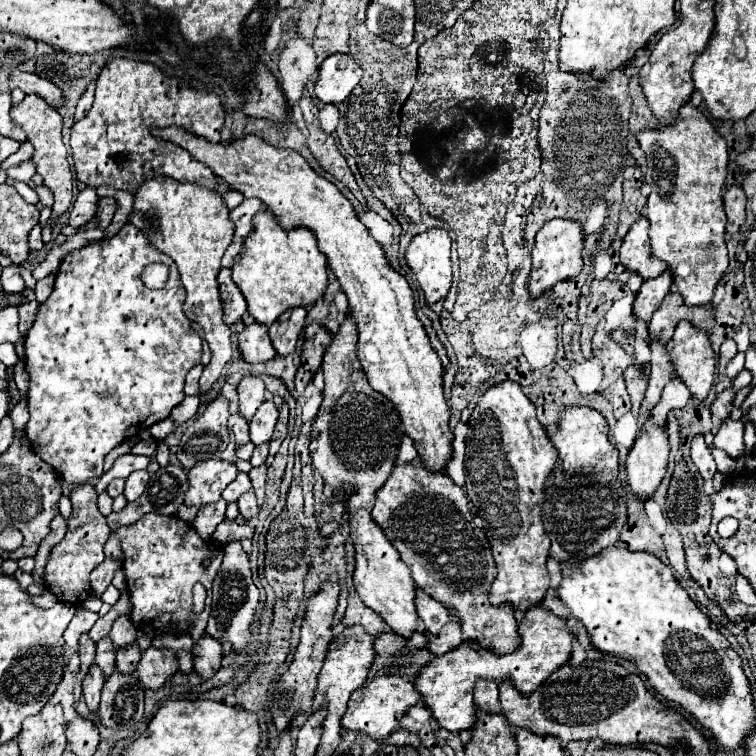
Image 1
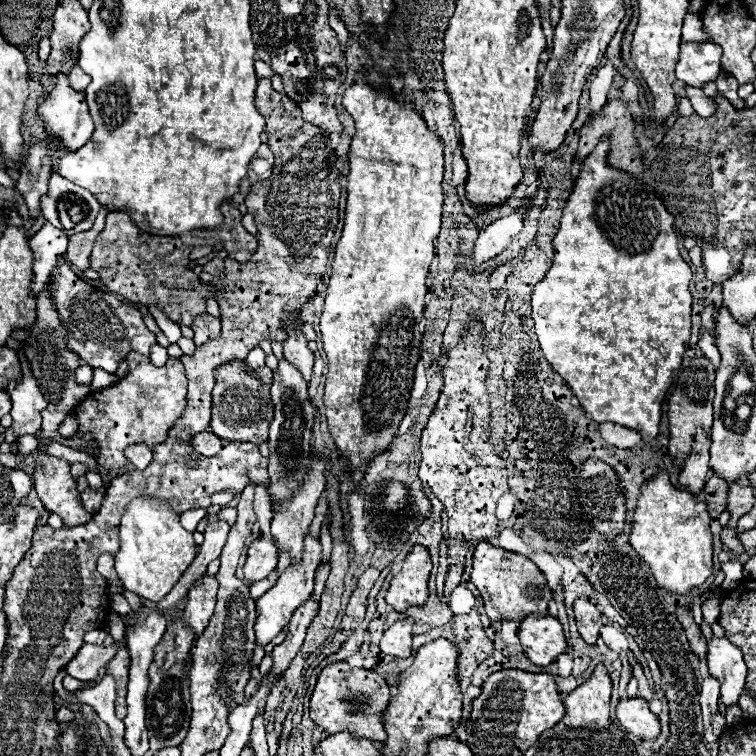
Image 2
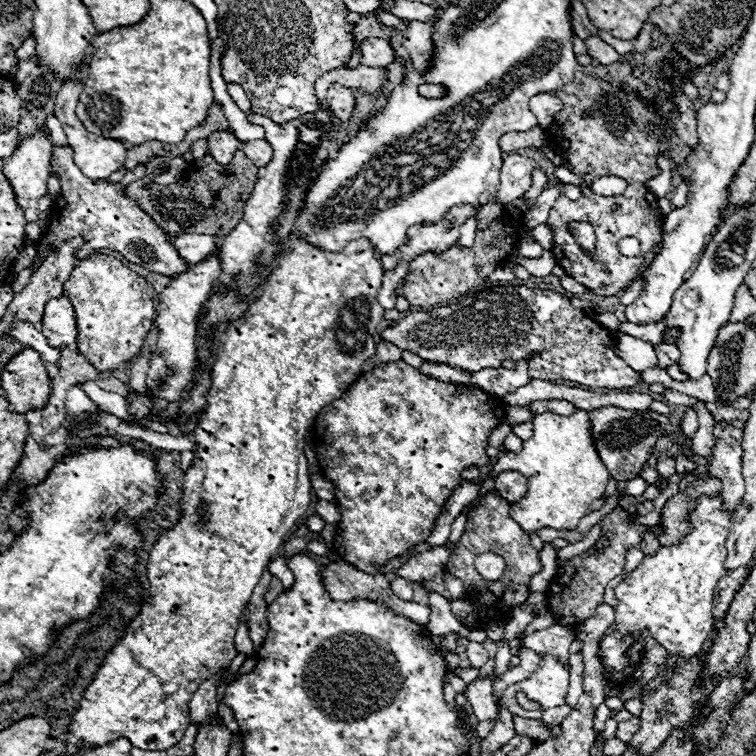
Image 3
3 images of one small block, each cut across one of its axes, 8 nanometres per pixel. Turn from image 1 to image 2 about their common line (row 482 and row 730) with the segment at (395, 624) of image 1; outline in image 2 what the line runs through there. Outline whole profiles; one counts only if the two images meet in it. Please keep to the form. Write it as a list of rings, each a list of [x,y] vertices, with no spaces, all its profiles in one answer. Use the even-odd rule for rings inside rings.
[[[334,662],[326,666],[318,676],[316,688],[310,698],[310,718],[328,734],[348,730],[356,736],[364,736],[374,742],[384,742],[386,734],[382,726],[382,714],[388,706],[388,700],[390,690],[384,678],[380,678],[372,670],[354,668],[346,662]]]

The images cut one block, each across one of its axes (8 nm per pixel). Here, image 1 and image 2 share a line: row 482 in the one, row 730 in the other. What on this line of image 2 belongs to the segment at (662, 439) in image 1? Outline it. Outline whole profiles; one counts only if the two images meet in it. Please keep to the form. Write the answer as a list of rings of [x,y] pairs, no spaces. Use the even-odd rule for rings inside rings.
[[[640,696],[620,700],[616,706],[616,718],[636,738],[654,740],[660,734],[658,718],[650,712],[648,702]]]

